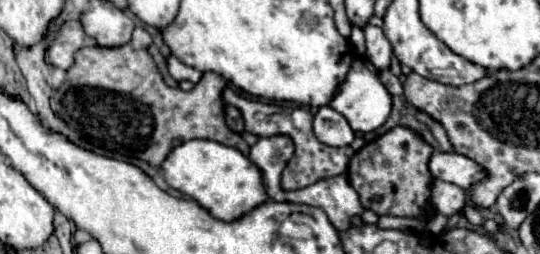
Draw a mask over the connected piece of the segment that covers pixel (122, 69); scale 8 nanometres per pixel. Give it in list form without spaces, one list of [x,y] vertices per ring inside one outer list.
[[[136,28],[132,34],[132,40],[126,46],[118,48],[82,48],[76,54],[74,66],[68,70],[66,84],[70,88],[64,88],[64,84],[54,92],[50,98],[52,110],[72,128],[76,130],[84,142],[90,146],[92,152],[104,154],[104,156],[118,156],[118,158],[142,158],[152,166],[160,166],[166,158],[166,154],[172,150],[172,144],[182,144],[192,138],[206,138],[216,140],[220,144],[238,148],[244,156],[248,156],[250,146],[242,140],[240,134],[232,132],[224,122],[224,102],[222,102],[222,90],[226,88],[226,80],[220,74],[206,72],[202,80],[190,90],[182,92],[178,88],[170,88],[164,84],[152,56],[148,54],[148,46],[152,44],[150,34],[144,28]]]

